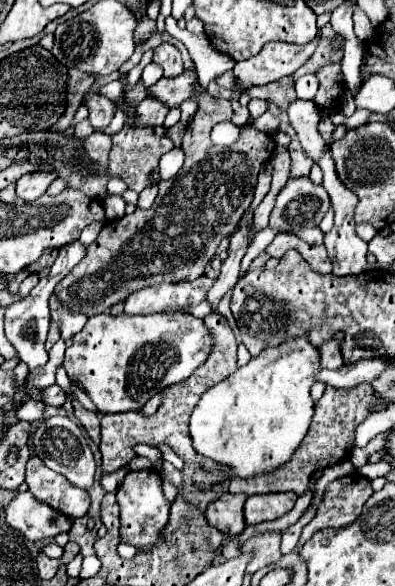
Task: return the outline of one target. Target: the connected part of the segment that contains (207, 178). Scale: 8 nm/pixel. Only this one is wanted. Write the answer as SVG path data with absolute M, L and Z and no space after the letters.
M204 93L198 99L198 111L192 123L186 127L182 149L186 153L184 167L168 181L158 183L158 197L150 209L136 209L132 215L124 215L122 219L108 221L98 239L86 249L84 259L56 285L56 299L60 305L68 307L72 313L84 313L88 317L104 313L116 303L122 303L132 291L142 287L160 285L160 283L180 283L198 279L204 273L204 267L214 257L220 241L230 237L238 227L244 211L252 203L256 177L260 165L266 163L274 151L274 141L268 133L256 131L252 127L242 127L240 139L230 147L216 147L210 141L210 131L218 122L231 120L233 109L228 99L212 97Z

